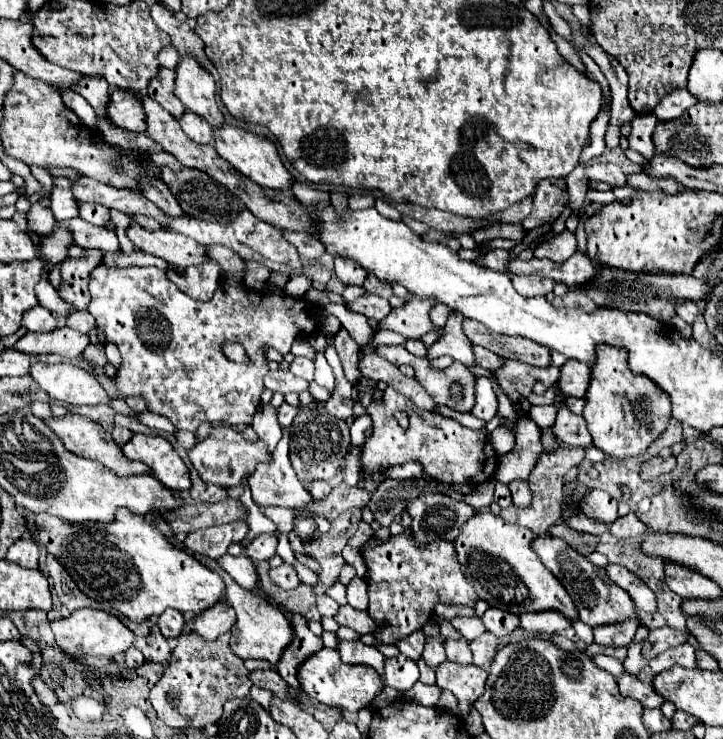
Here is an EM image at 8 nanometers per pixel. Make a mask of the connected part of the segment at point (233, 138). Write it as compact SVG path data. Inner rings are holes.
M223 126L219 130L213 132L215 134L215 150L217 154L227 160L233 168L237 168L237 172L241 172L243 176L247 176L249 180L253 180L255 184L259 184L261 188L269 188L269 190L283 190L283 188L291 188L293 186L293 176L285 170L277 148L263 136L245 132L241 128L235 126Z

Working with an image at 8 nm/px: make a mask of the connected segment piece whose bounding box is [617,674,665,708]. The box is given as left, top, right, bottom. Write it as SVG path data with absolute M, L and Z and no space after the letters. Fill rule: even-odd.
M629 674L619 676L617 678L617 686L619 686L619 692L623 696L639 700L645 708L661 708L661 704L665 702L659 694L653 694L653 686L651 684L645 684L639 678L635 678L635 676L629 676Z

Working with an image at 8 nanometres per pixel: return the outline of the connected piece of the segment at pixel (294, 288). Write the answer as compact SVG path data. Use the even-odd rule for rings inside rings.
M303 274L291 276L285 287L285 294L299 299L306 294L311 285L312 281Z

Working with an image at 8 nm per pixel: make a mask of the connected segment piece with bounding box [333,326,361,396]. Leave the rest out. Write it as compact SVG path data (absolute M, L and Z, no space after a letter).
M341 326L341 330L333 336L333 342L335 342L335 348L337 348L337 354L341 358L341 364L343 364L343 372L345 372L345 378L353 384L353 396L357 396L355 392L355 384L361 376L361 372L357 370L357 342L349 336L349 332Z

